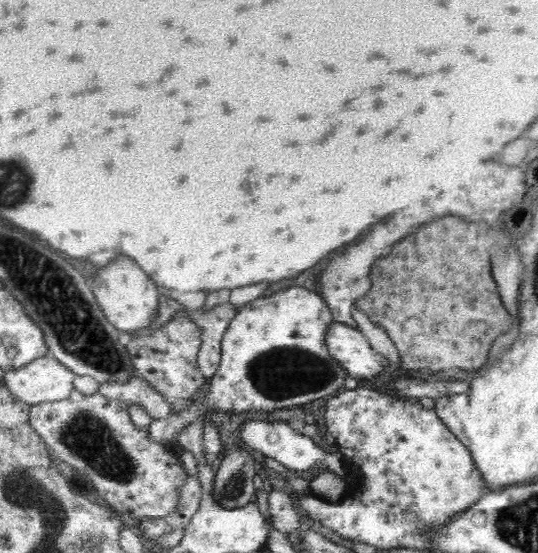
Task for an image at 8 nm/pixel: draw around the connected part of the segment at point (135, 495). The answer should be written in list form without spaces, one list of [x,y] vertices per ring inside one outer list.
[[[74,389],[65,400],[30,405],[30,423],[45,441],[53,459],[63,460],[87,476],[111,509],[127,514],[138,522],[143,517],[160,519],[174,513],[178,507],[178,492],[187,473],[179,455],[171,455],[164,443],[153,442],[146,428],[138,428],[133,424],[127,409],[128,404],[107,398],[99,392],[87,395]]]

